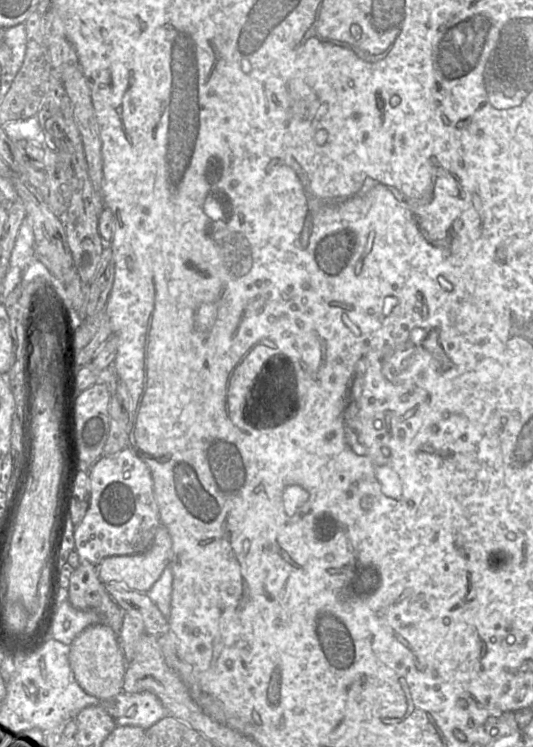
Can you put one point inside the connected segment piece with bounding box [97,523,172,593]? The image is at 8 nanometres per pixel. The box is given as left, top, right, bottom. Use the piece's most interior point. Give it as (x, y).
(138, 572)

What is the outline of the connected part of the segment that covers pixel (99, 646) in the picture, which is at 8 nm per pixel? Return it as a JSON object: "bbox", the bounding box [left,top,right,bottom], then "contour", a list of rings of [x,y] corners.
{"bbox":[69,624,127,701],"contour":[[[105,624],[86,627],[70,644],[69,663],[81,689],[100,701],[107,701],[123,692],[123,681],[127,668],[117,635]]]}

